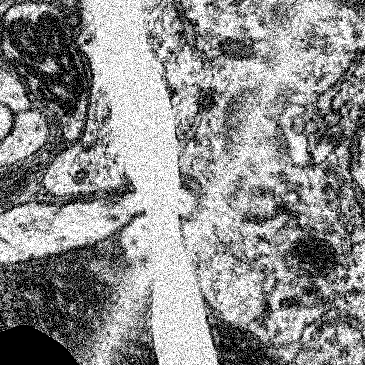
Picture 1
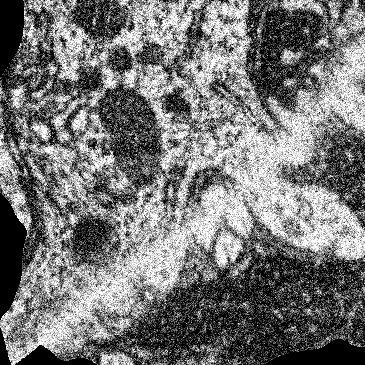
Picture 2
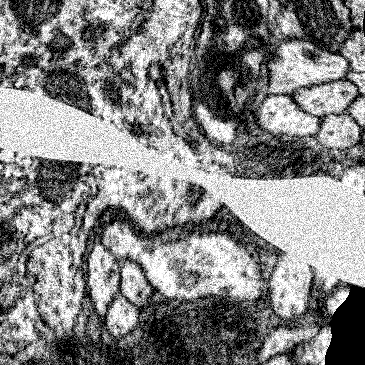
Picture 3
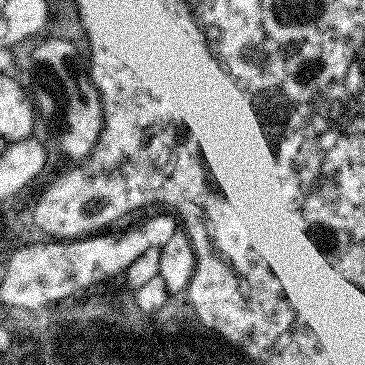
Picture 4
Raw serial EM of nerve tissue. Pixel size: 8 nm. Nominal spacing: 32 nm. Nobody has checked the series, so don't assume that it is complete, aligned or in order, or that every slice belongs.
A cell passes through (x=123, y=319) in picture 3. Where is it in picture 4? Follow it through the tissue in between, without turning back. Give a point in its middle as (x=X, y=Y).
(x=151, y=297)

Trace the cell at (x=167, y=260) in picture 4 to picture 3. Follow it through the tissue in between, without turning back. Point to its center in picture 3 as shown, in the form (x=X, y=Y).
(x=104, y=273)

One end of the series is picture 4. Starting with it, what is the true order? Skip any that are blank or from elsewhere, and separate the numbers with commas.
4, 1, 2, 3

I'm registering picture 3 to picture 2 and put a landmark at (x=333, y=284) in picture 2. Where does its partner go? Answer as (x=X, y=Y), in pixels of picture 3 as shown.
(x=224, y=319)

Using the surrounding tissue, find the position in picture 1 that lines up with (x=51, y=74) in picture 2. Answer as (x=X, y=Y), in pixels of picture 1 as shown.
(x=324, y=100)

